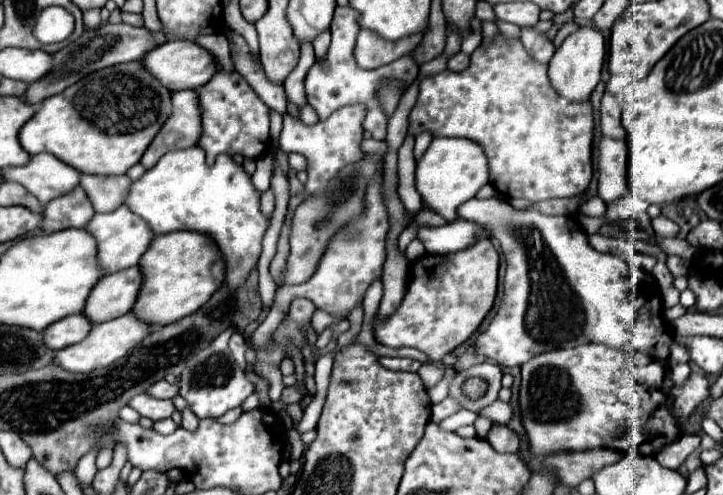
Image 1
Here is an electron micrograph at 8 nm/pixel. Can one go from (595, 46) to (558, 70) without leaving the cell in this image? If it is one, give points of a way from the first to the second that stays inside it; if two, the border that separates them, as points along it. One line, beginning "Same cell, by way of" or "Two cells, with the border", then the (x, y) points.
Same cell, by way of (584, 62), (565, 62)

